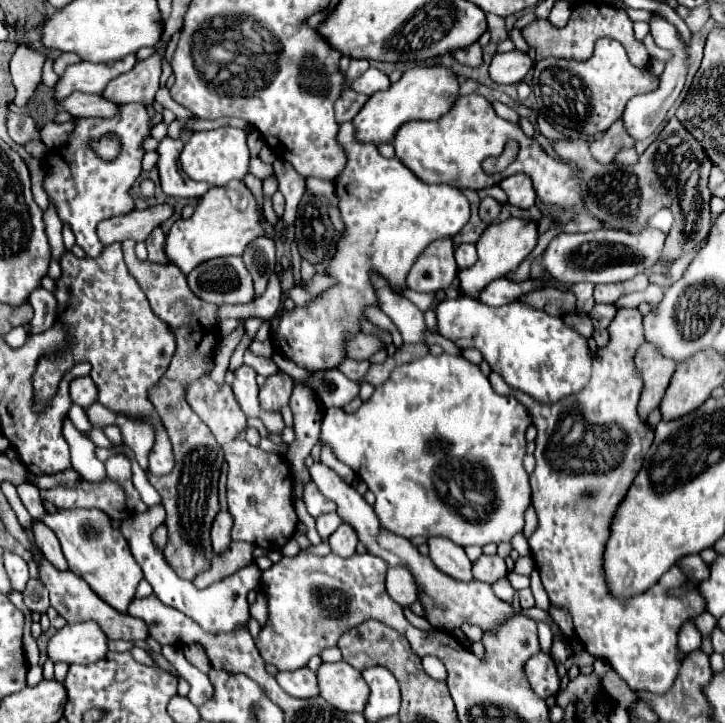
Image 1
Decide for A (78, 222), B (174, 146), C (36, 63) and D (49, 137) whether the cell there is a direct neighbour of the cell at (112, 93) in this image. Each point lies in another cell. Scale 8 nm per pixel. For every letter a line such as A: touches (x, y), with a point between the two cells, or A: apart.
A: touches (133, 102)
B: apart
C: apart
D: apart

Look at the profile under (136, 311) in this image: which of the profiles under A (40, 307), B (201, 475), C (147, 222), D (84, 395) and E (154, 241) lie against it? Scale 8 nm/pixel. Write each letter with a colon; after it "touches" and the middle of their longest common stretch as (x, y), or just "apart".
A: touches (57, 304)
B: touches (164, 371)
C: touches (114, 242)
D: touches (96, 387)
E: apart

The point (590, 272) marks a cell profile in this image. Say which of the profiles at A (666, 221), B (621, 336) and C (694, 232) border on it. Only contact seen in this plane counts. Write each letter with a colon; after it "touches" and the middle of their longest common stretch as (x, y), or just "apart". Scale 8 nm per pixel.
A: touches (658, 229)
B: apart
C: touches (625, 230)

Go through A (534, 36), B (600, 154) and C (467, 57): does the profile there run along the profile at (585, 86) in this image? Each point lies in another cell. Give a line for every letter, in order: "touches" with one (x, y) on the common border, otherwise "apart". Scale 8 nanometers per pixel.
A: touches (593, 52)
B: touches (612, 125)
C: apart

